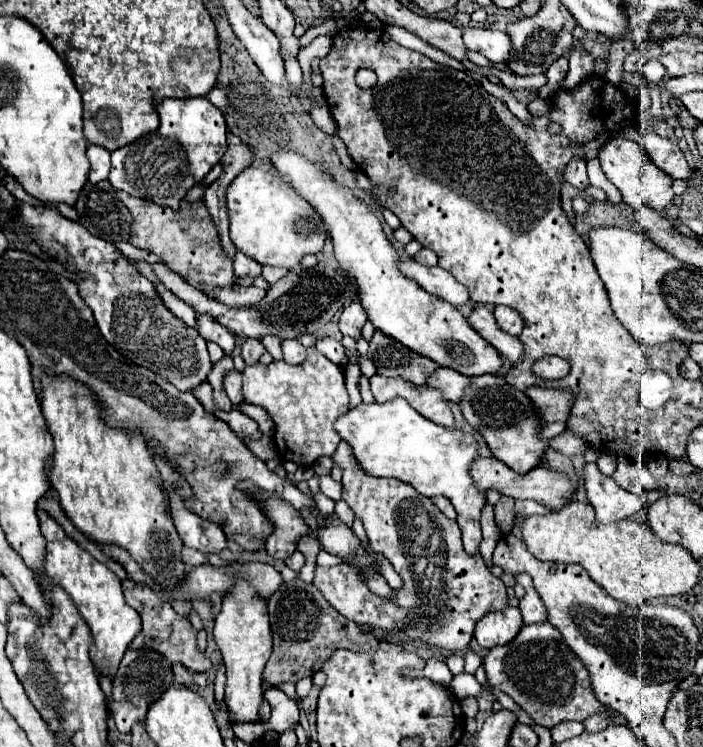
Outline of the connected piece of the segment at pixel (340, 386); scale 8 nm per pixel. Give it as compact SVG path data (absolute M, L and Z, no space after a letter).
M308 348L306 360L298 366L290 366L282 360L272 362L268 366L264 366L264 364L246 366L246 370L242 374L242 394L244 394L244 400L248 404L258 404L258 406L266 408L266 412L272 416L272 420L274 420L274 444L276 444L278 456L282 460L292 460L300 466L312 466L318 458L334 454L334 450L340 442L340 436L332 424L338 416L348 412L350 396L346 392L344 370L340 366L336 366L334 362L330 362L318 350Z

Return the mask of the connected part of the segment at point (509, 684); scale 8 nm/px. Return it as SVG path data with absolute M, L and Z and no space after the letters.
M548 622L526 624L510 646L492 648L484 658L484 668L488 684L508 694L544 728L552 728L564 720L584 722L606 708L596 700L594 690L590 688L586 666L576 660L574 652L570 652L558 628Z

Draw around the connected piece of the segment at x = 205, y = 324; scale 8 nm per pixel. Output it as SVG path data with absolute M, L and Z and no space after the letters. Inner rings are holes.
M200 316L196 320L196 328L198 328L198 332L200 332L200 336L204 340L216 342L226 354L230 354L234 350L234 336L224 326L220 326L218 322L214 322L214 318Z

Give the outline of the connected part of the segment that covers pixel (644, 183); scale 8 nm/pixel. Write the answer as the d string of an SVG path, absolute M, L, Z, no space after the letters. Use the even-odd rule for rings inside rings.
M614 136L602 148L600 164L602 164L602 172L606 174L606 178L620 190L624 202L632 208L640 208L640 204L642 204L642 206L648 206L662 214L674 198L672 178L666 176L660 168L654 168L654 162L650 160L650 156L646 156L646 150L640 144L626 140L624 136Z

